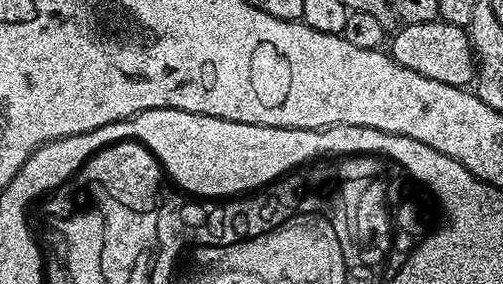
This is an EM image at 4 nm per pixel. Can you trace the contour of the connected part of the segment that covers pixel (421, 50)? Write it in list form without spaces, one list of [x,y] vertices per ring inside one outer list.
[[[438,18],[431,22],[398,27],[392,33],[391,44],[392,40],[394,62],[407,66],[407,70],[415,70],[415,74],[423,74],[423,78],[435,78],[435,82],[447,82],[456,88],[468,85],[474,79],[475,57],[466,29]]]

